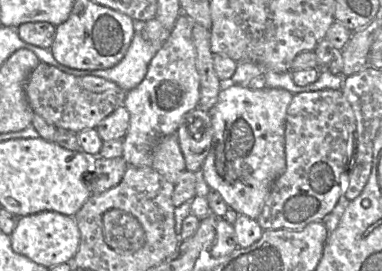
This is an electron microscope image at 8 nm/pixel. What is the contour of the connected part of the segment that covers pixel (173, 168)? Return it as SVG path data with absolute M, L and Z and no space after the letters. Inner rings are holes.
M177 133L163 137L156 144L151 167L173 184L176 184L180 174L186 171Z

